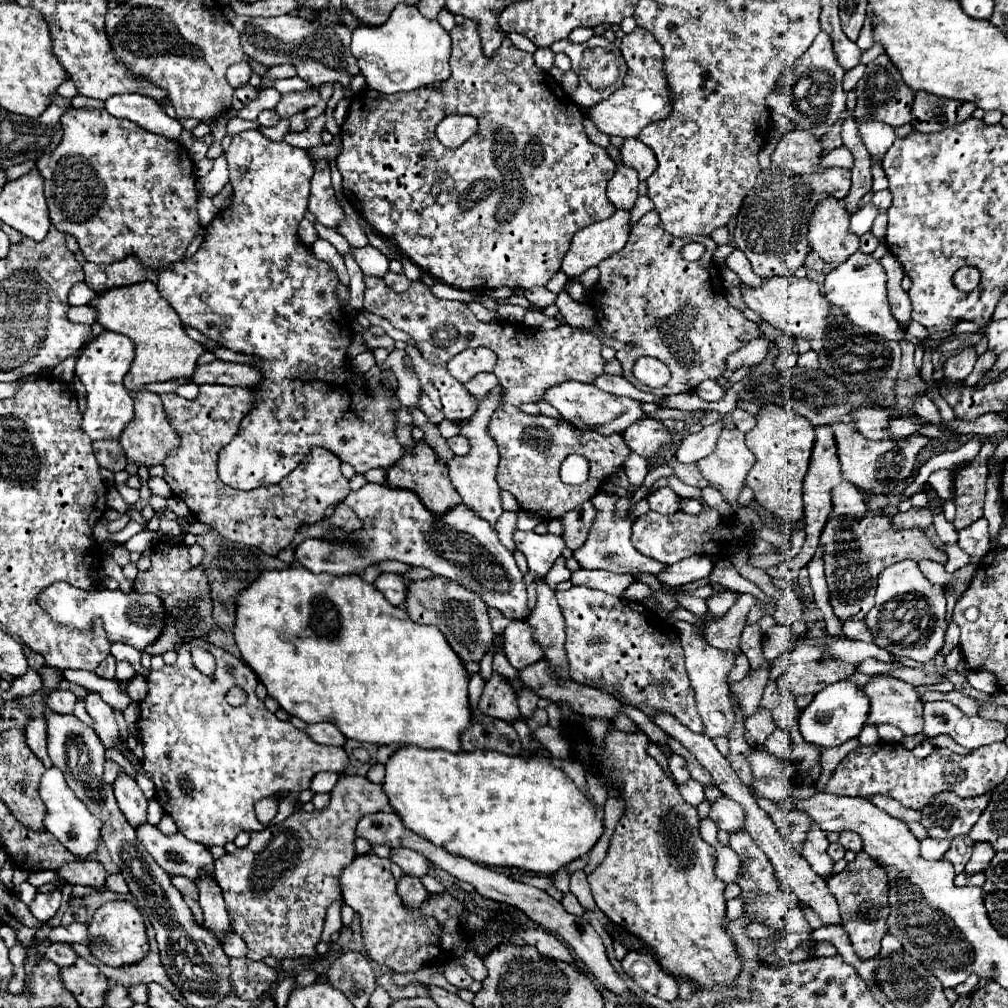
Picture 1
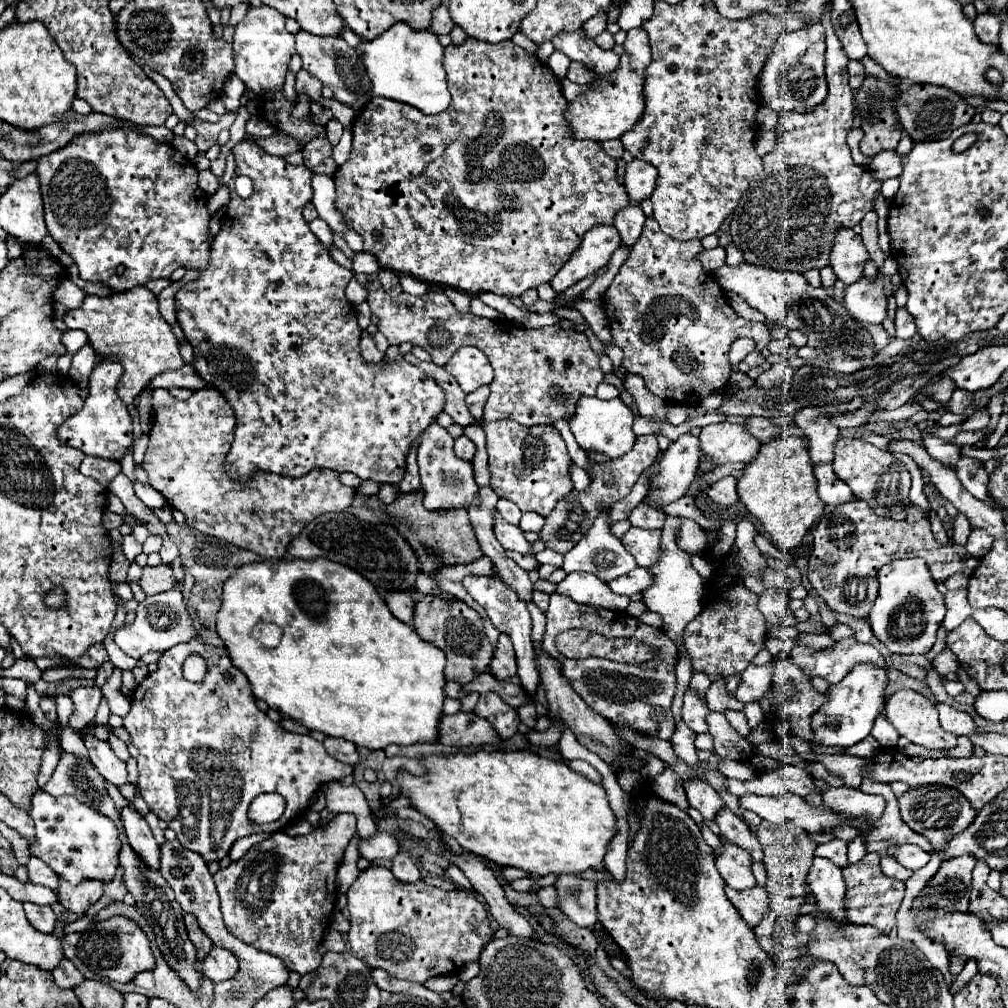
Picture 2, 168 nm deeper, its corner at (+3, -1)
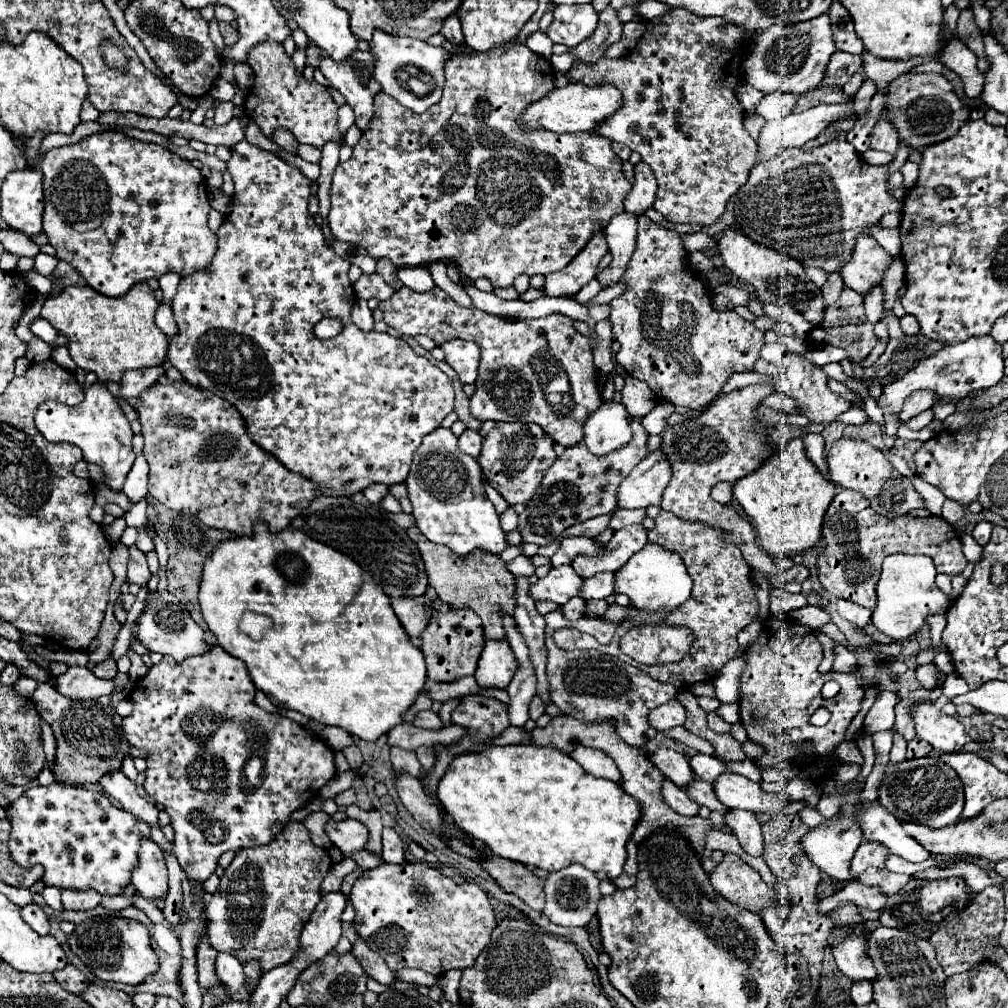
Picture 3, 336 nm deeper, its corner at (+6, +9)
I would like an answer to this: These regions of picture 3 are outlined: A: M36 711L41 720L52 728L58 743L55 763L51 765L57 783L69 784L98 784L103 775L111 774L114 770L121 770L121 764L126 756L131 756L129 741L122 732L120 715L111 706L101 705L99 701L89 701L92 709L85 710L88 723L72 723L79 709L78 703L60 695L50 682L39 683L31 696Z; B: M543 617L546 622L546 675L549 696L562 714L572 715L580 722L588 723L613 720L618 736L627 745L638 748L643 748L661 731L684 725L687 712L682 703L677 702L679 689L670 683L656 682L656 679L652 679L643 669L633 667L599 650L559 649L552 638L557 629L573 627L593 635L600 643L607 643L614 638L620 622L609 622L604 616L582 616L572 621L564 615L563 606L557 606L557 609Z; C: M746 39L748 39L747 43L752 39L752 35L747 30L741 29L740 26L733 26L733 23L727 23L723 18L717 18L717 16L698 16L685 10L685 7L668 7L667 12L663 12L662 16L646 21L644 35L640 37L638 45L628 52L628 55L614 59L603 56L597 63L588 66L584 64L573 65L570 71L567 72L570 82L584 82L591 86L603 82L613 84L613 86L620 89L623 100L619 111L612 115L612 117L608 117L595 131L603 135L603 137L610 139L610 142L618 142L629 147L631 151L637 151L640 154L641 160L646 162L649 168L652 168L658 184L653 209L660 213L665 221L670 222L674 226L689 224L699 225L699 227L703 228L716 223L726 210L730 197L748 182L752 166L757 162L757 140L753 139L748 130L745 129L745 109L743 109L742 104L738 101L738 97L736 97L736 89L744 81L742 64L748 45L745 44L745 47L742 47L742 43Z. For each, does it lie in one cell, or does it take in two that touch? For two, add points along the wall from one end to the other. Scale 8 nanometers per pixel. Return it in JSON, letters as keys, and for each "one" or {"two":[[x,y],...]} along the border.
{"A":"one","B":{"two":[[675,699],[672,698],[660,704],[649,713],[648,723],[660,732]]},"C":"one"}

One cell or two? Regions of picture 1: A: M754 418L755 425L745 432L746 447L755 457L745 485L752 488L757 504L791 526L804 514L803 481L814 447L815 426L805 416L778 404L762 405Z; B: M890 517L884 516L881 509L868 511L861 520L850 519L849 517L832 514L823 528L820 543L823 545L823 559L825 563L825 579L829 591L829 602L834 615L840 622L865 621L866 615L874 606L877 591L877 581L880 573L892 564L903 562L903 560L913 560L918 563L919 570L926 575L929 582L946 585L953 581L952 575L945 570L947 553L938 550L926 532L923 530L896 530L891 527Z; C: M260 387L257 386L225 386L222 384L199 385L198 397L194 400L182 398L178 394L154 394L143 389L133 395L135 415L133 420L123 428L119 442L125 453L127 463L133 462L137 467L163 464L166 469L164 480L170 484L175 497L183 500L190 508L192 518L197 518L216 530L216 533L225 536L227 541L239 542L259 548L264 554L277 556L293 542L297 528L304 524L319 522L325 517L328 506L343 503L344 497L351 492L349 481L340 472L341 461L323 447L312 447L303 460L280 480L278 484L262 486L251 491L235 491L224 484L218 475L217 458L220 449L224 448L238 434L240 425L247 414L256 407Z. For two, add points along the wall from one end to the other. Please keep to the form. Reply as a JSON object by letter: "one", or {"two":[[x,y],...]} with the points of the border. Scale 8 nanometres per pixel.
{"A":"one","B":{"two":[[916,562],[927,558],[939,561],[943,565]]},"C":{"two":[[161,395],[161,402],[166,416],[180,439],[179,445],[163,463]]}}

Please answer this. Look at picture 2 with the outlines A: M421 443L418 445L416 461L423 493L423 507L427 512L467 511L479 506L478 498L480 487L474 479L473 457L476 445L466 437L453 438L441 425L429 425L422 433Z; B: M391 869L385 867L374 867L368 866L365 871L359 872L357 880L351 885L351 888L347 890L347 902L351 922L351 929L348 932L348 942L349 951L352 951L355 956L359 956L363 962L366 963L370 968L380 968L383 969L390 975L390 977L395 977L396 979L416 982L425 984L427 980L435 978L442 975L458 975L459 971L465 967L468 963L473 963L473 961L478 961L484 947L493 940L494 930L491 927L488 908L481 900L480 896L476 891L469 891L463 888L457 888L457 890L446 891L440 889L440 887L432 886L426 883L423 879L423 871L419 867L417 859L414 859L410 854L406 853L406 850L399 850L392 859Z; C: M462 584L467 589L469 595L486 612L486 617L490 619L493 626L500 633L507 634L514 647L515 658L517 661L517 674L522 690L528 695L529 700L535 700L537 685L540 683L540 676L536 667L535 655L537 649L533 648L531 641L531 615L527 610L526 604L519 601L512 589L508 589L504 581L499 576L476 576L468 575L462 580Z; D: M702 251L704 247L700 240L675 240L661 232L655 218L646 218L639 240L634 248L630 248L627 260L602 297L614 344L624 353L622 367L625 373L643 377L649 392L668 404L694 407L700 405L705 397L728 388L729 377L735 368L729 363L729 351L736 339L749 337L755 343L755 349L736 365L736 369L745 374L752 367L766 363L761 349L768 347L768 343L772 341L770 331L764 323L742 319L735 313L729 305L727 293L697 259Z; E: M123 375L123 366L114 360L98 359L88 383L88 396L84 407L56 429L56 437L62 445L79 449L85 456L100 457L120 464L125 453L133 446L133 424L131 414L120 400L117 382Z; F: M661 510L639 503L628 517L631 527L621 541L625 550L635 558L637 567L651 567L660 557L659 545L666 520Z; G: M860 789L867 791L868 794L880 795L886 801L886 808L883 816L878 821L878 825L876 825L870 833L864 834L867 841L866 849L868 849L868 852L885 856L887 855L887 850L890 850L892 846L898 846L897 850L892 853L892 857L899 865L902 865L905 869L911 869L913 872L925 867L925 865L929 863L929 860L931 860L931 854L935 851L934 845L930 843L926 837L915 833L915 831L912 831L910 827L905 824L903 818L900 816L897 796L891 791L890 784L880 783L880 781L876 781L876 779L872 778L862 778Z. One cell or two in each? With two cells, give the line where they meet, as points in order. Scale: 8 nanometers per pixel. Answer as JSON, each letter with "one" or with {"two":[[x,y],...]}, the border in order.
{"A":{"two":[[455,438],[453,442],[454,452],[459,457],[471,461]]},"B":{"two":[[389,870],[402,882],[410,883],[422,879]]},"C":"one","D":"one","E":"one","F":{"two":[[631,526],[646,528],[661,530]]},"G":{"two":[[898,846],[903,843],[912,843],[930,854]]}}

